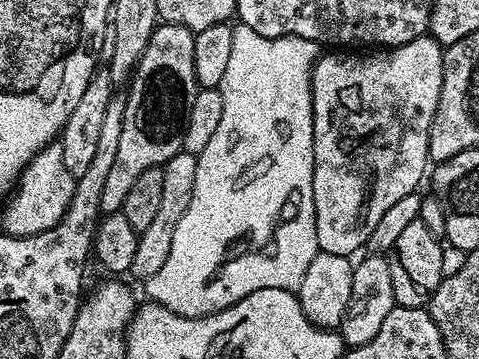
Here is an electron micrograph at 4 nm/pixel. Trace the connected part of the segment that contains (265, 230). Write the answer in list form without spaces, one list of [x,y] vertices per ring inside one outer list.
[[[241,22],[234,25],[231,57],[225,70],[225,78],[221,78],[218,87],[221,103],[223,103],[221,123],[217,125],[209,146],[205,146],[205,150],[197,153],[199,161],[197,162],[197,179],[193,182],[193,198],[189,198],[189,210],[181,214],[181,222],[177,222],[177,230],[173,230],[173,246],[169,246],[169,258],[165,258],[165,266],[161,266],[161,270],[157,270],[157,274],[153,274],[145,282],[148,301],[165,306],[182,316],[211,316],[215,312],[241,302],[241,298],[257,290],[280,288],[295,292],[301,286],[301,278],[305,278],[305,270],[309,270],[309,262],[313,262],[313,258],[320,252],[315,233],[315,203],[311,185],[315,169],[311,70],[320,55],[320,45],[309,38],[300,36],[265,38],[257,34],[257,30],[249,30],[249,26]]]

